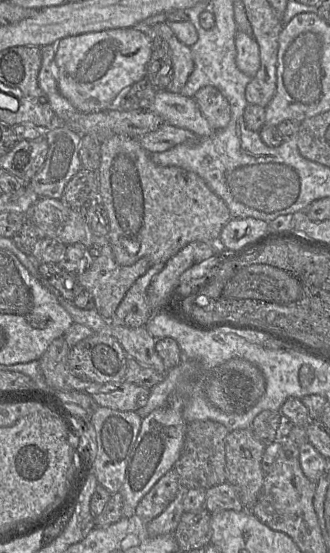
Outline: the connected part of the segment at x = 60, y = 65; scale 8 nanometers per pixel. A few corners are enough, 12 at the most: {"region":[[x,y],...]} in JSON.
{"region":[[142,27],[53,46],[59,91],[81,113],[146,77]]}

